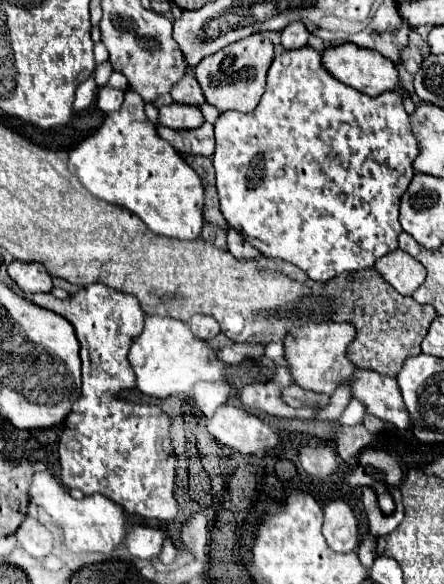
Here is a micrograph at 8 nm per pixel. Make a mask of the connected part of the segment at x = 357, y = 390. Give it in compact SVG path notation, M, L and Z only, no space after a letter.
M358 369L352 377L352 393L366 403L366 413L390 421L400 431L410 429L410 417L406 415L396 377Z

